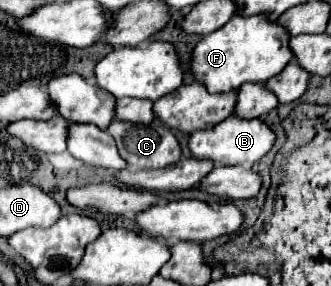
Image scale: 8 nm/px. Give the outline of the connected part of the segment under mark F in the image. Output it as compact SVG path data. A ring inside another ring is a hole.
M234 16L226 26L204 36L194 46L188 60L188 72L194 76L194 82L206 86L210 94L232 92L246 82L266 82L280 74L292 60L292 54L288 54L288 38L290 34L284 34L276 22L268 22L260 16Z

